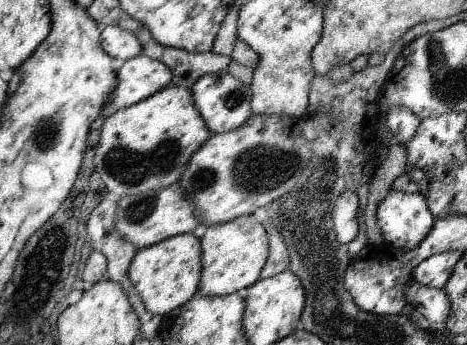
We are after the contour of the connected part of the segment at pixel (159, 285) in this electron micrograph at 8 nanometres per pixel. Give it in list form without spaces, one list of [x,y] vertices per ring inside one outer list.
[[[192,233],[169,238],[139,251],[131,266],[131,277],[143,302],[156,316],[166,316],[188,304],[201,289],[205,268],[203,239]]]

